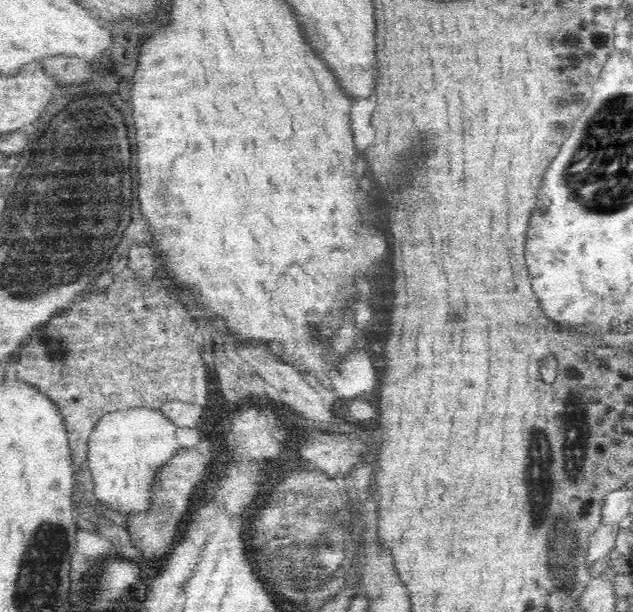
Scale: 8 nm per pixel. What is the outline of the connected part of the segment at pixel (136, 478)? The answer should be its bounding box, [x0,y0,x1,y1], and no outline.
[86,406,180,515]

